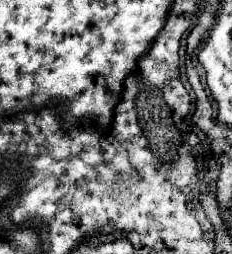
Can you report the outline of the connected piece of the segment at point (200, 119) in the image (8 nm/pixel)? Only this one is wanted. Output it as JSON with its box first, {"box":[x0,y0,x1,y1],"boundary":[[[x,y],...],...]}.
{"box":[192,80,214,130],"boundary":[[[192,80],[192,90],[196,92],[196,112],[192,116],[194,124],[202,130],[214,128],[214,116],[212,116],[212,104],[204,92],[204,86],[198,80]]]}

